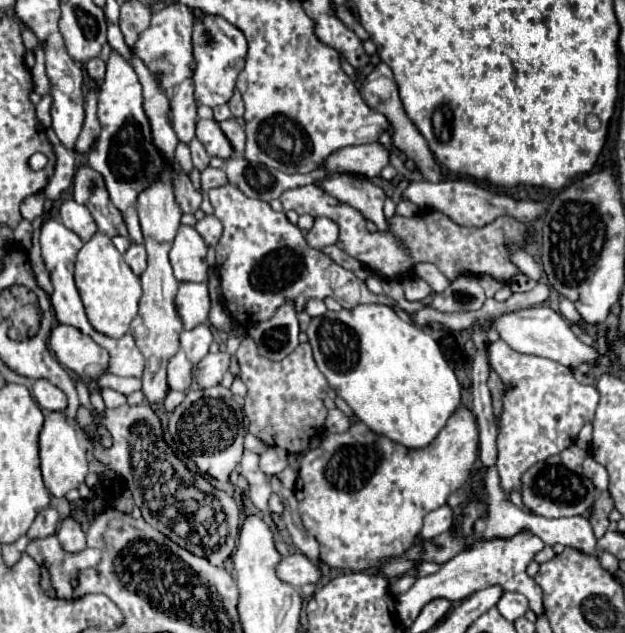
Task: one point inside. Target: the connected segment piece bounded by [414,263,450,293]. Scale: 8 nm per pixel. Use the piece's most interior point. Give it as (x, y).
(430, 274)

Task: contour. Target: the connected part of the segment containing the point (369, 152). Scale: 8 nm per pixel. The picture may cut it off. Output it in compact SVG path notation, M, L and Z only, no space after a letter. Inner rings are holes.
M380 143L372 145L352 145L328 155L322 163L322 169L334 173L354 173L362 177L378 177L384 165L388 165L388 147Z

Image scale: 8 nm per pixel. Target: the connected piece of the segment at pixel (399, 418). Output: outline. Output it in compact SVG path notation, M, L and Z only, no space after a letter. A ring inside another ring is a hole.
M372 303L342 309L338 313L328 311L326 315L310 321L306 335L312 345L314 361L328 385L350 405L360 421L364 421L376 435L384 435L394 443L408 449L428 447L462 403L462 387L440 343L418 325L400 319L388 305Z

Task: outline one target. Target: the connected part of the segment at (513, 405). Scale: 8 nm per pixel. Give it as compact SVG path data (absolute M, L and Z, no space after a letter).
M500 339L488 345L488 355L490 367L506 387L502 393L502 413L496 417L496 469L504 493L510 497L512 491L522 491L520 479L534 463L568 449L576 441L580 429L592 423L600 397L594 385L578 383L568 367L552 359L516 353Z

